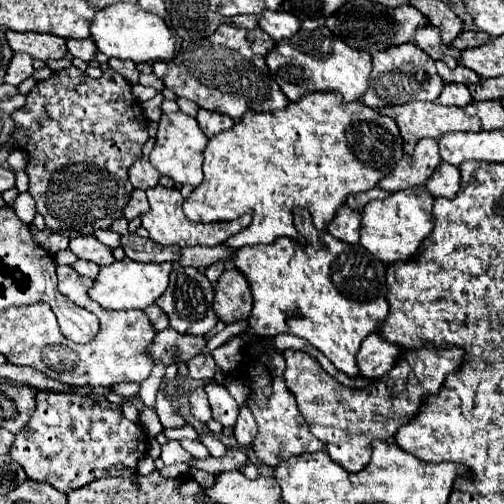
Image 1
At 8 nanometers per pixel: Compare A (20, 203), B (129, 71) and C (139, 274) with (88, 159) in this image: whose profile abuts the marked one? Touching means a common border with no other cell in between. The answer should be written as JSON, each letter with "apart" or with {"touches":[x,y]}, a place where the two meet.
{"A":{"touches":[34,200]},"B":{"touches":[121,75]},"C":"apart"}

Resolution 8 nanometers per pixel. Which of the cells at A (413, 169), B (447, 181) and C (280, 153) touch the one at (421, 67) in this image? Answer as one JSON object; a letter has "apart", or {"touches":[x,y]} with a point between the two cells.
{"A":"apart","B":"apart","C":{"touches":[367,105]}}

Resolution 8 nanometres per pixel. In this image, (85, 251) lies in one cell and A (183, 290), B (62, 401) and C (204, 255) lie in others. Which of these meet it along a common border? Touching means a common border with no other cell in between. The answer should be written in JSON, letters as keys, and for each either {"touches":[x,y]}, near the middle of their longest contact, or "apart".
{"A":"apart","B":"apart","C":"apart"}

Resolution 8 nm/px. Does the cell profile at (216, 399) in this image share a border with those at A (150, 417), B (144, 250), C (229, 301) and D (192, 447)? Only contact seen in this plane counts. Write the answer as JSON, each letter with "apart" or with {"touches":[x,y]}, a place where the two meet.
{"A":"apart","B":"apart","C":"apart","D":"apart"}

